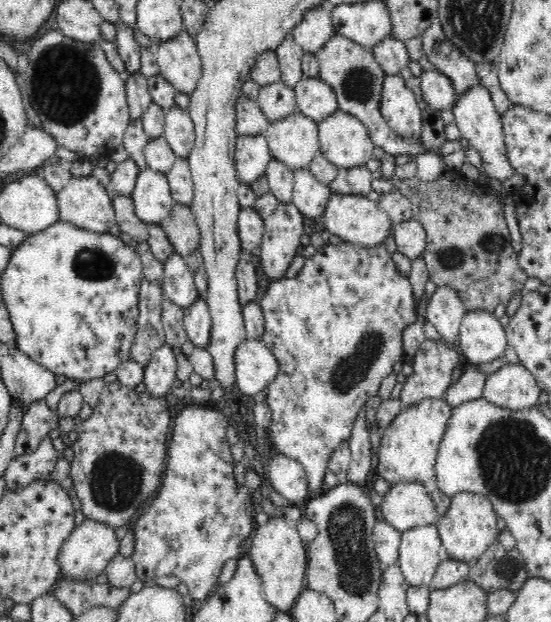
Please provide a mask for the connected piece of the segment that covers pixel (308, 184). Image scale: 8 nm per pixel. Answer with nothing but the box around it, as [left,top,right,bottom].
[291,168,331,218]

